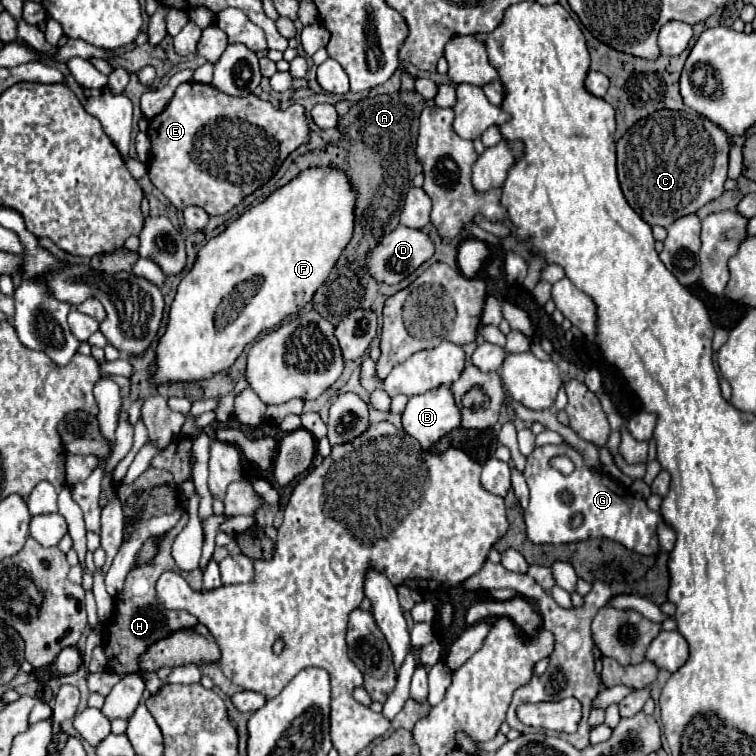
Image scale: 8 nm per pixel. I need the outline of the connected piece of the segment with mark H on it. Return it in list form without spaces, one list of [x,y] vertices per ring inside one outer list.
[[[183,515],[181,521],[165,533],[163,541],[159,543],[159,551],[157,555],[153,557],[151,563],[143,565],[143,567],[137,567],[133,571],[129,571],[127,579],[125,579],[125,589],[115,597],[115,607],[117,607],[117,615],[111,617],[111,621],[107,621],[103,625],[103,649],[105,649],[105,655],[109,659],[109,669],[113,673],[133,673],[139,669],[139,657],[153,645],[157,643],[159,639],[163,637],[169,637],[181,629],[191,629],[197,625],[197,619],[185,611],[169,611],[169,609],[161,609],[161,605],[153,605],[157,603],[157,597],[155,597],[155,583],[157,583],[157,577],[163,573],[163,571],[177,571],[195,591],[201,589],[201,579],[203,579],[203,569],[195,569],[195,571],[181,571],[173,557],[171,557],[171,545],[177,537],[177,533],[187,525],[189,517]]]

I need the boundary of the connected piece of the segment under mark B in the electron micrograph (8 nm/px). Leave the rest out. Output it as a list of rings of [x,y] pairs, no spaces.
[[[447,385],[411,397],[403,413],[405,433],[415,437],[423,449],[429,449],[435,441],[459,425],[461,411]]]

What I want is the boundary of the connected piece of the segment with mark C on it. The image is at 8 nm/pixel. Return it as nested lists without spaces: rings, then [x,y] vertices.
[[[669,111],[653,113],[637,121],[619,141],[617,141],[617,173],[621,191],[631,205],[631,209],[649,225],[669,227],[675,219],[697,213],[705,203],[721,197],[723,183],[727,179],[727,155],[729,141],[727,133],[713,125],[709,119],[693,111]]]

